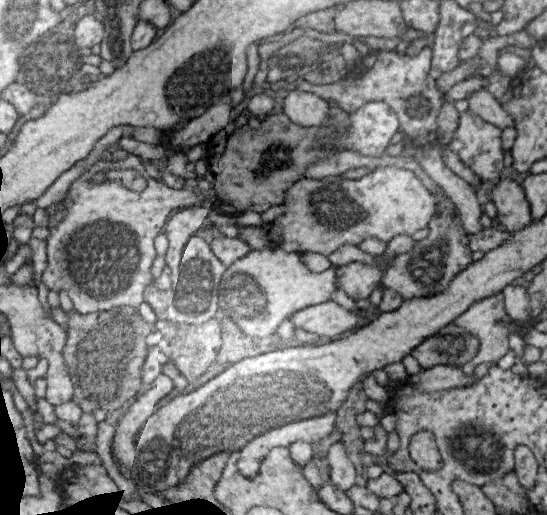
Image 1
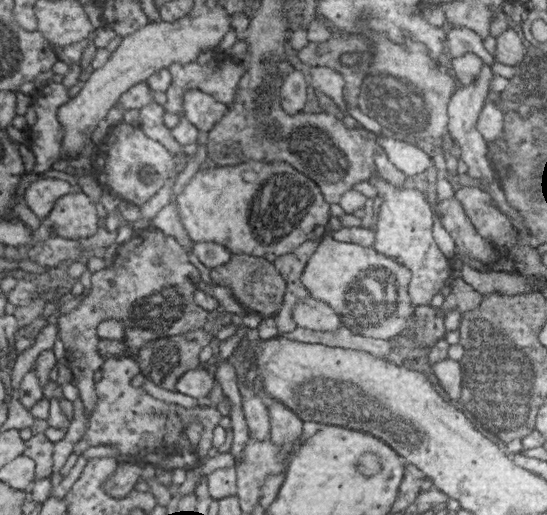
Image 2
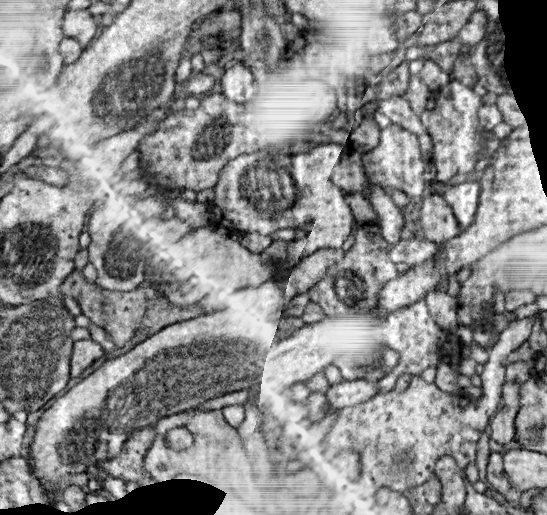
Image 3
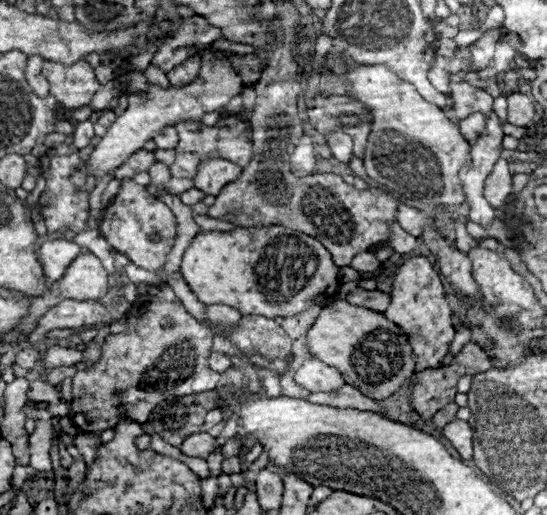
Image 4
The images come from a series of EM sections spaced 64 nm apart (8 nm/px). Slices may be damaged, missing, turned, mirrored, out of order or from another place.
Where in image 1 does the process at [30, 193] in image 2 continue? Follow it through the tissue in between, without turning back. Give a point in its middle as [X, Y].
[538, 187]

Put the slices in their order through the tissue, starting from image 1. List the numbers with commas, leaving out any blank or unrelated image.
1, 3, 4, 2

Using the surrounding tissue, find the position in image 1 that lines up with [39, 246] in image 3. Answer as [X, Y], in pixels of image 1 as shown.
[117, 248]

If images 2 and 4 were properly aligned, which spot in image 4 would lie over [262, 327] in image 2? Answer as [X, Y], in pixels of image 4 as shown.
[271, 389]

